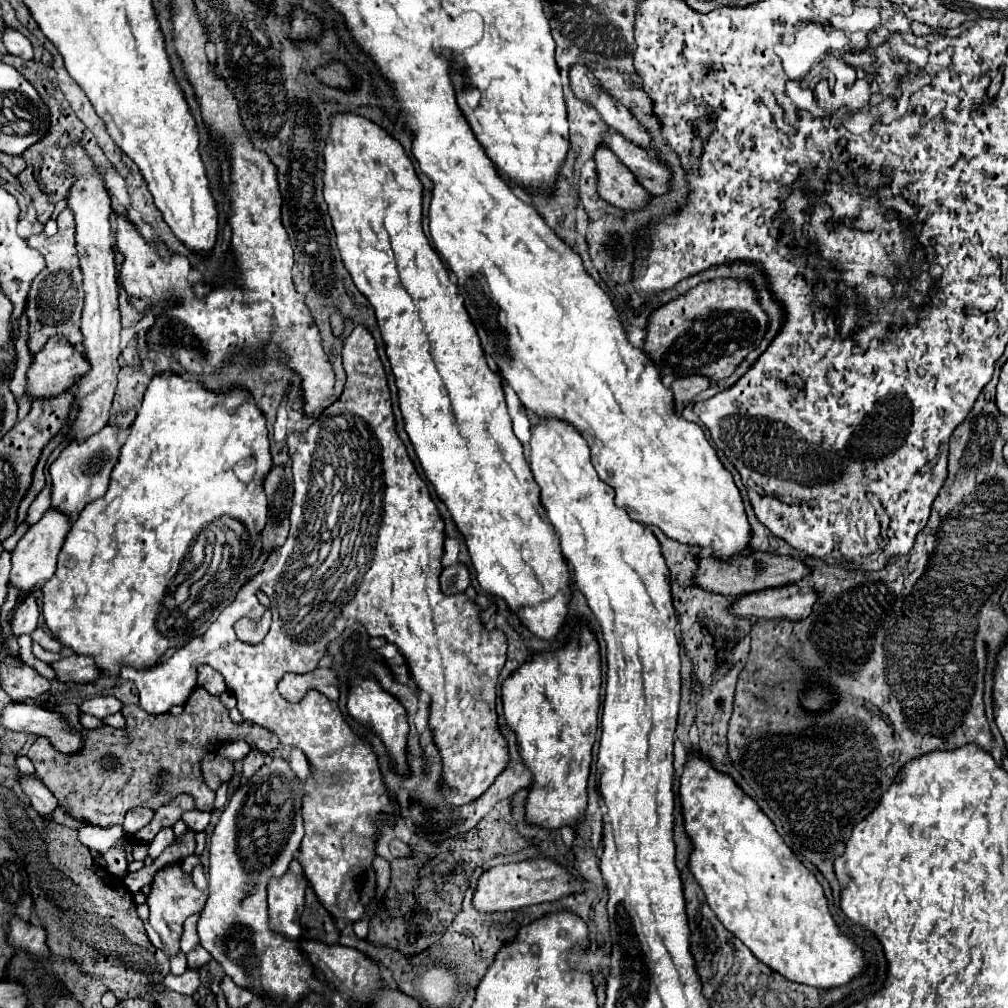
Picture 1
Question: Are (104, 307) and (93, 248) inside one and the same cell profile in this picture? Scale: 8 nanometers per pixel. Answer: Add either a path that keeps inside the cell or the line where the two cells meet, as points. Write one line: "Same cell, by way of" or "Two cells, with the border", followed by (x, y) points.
Same cell, by way of (102, 277)

